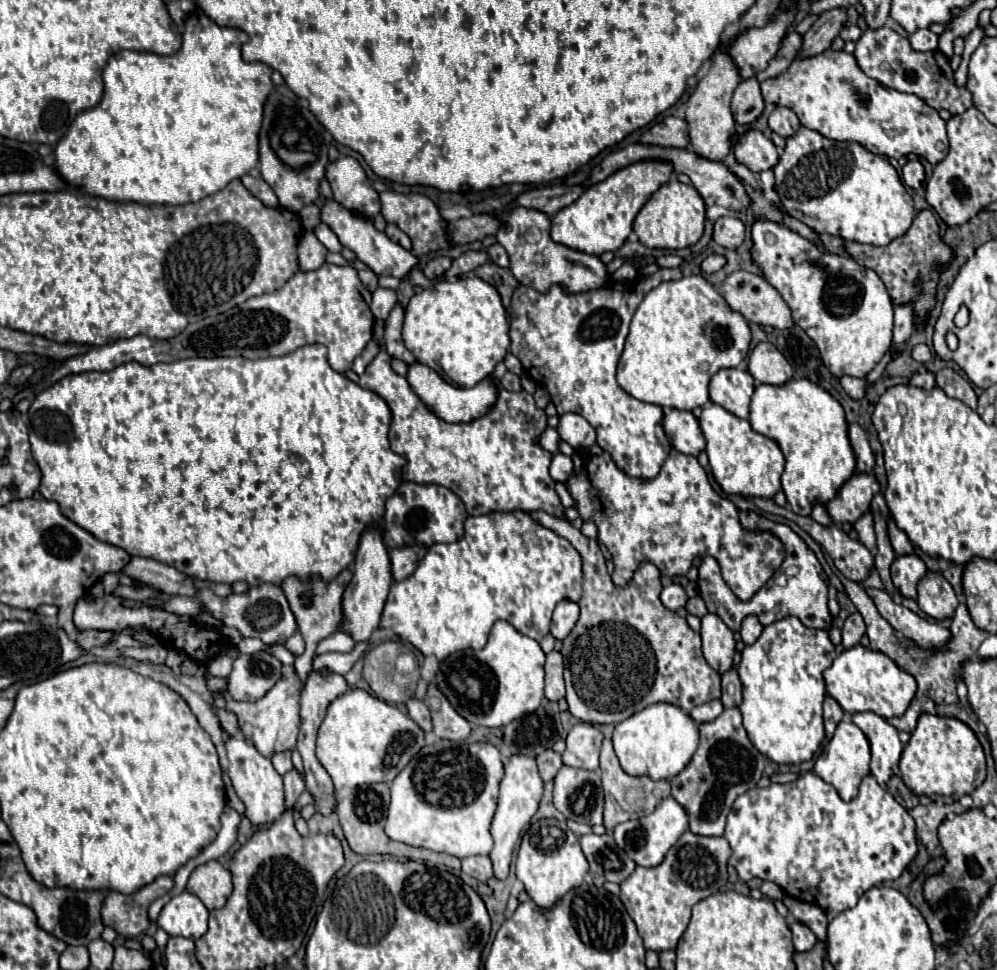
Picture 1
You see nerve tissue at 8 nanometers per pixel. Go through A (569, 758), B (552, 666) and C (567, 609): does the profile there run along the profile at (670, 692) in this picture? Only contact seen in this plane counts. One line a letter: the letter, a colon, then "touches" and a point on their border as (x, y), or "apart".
A: touches (587, 722)
B: touches (563, 673)
C: touches (575, 623)

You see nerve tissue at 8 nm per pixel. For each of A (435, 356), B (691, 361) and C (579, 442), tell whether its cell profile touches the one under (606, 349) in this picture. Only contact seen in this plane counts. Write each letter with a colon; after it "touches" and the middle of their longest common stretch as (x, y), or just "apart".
A: touches (509, 330)
B: touches (619, 359)
C: touches (584, 419)

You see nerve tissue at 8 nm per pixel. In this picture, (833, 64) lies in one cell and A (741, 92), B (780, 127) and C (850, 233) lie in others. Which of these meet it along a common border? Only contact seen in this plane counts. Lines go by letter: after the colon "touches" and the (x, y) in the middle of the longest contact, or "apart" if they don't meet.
A: touches (761, 95)
B: touches (790, 109)
C: touches (844, 140)

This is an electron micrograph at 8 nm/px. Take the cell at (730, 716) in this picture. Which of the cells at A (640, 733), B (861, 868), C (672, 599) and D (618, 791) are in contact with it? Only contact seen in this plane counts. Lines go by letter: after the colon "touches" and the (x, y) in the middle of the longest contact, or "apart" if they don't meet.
A: touches (692, 756)
B: touches (731, 807)
C: apart
D: touches (669, 788)

